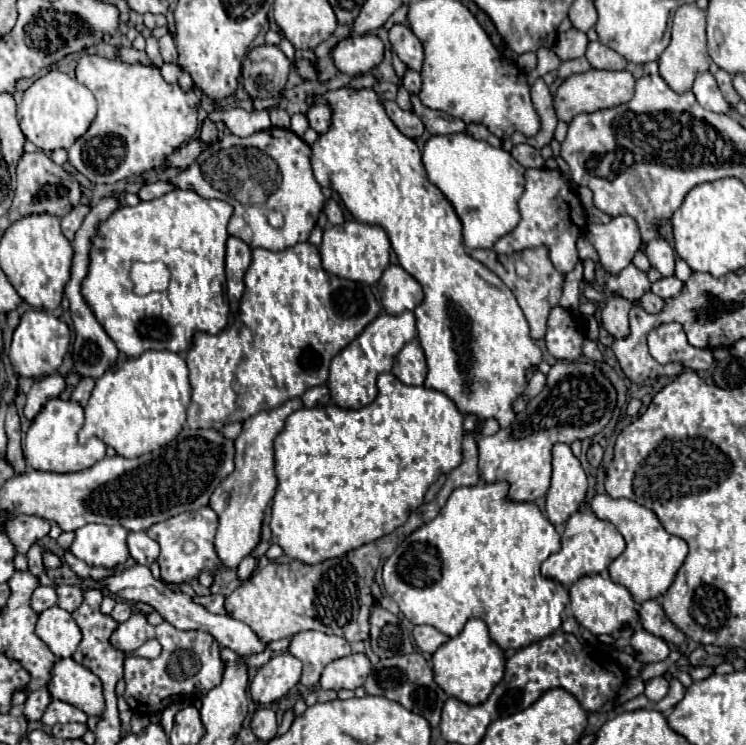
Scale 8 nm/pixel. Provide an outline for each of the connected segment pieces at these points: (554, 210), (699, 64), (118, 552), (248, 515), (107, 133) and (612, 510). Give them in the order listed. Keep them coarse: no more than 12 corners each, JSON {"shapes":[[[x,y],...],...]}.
{"shapes":[[[526,169],[522,219],[492,249],[544,245],[554,269],[578,263],[580,197],[558,169]],[[676,9],[672,39],[658,59],[678,93],[710,67],[706,11]],[[88,523],[70,551],[90,567],[118,567],[130,557],[128,531]],[[288,399],[242,423],[236,469],[210,497],[226,567],[260,541],[274,497],[274,439]],[[82,55],[98,113],[68,161],[94,185],[198,131],[202,93],[158,67]],[[596,495],[626,539],[608,567],[636,603],[658,599],[688,553],[650,509]]]}

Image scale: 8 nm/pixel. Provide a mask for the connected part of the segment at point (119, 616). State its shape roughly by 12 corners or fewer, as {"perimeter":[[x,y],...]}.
{"perimeter":[[118,601],[110,615],[118,623],[132,615],[126,601]]}

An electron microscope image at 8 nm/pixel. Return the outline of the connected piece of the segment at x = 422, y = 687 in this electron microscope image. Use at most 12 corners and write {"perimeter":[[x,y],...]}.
{"perimeter":[[420,653],[378,661],[368,695],[436,727],[448,695]]}

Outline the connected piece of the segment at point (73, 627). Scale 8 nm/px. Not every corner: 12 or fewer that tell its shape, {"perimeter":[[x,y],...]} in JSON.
{"perimeter":[[58,605],[42,611],[36,635],[56,657],[72,657],[82,633]]}

